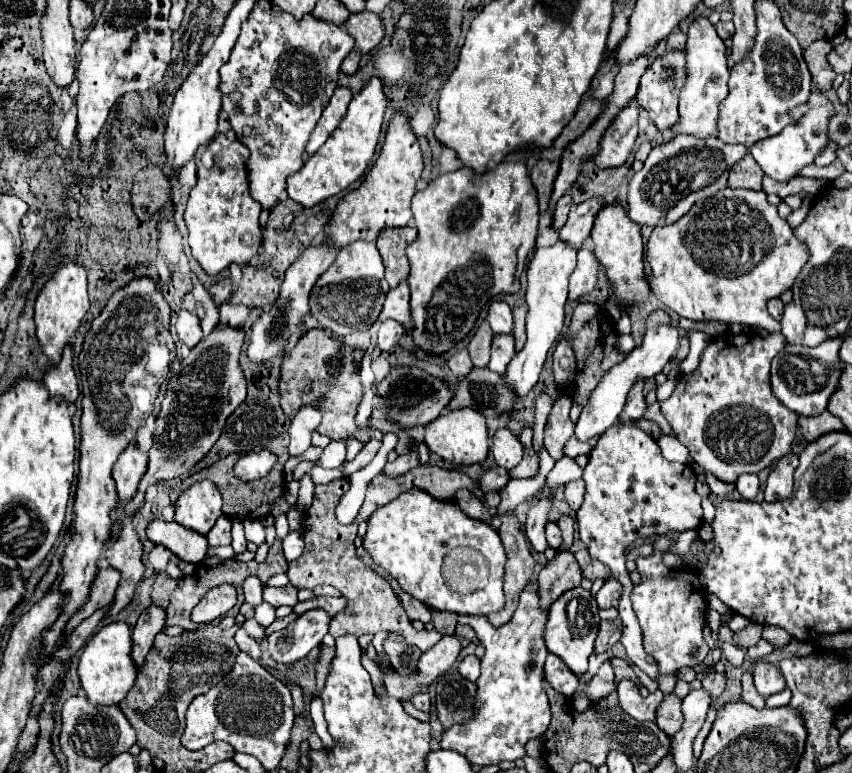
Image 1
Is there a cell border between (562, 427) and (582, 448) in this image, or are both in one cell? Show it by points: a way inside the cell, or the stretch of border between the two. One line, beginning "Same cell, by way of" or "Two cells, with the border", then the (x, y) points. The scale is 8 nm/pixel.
Two cells, with the border (564, 456), (563, 449), (565, 448), (565, 444), (574, 434)

